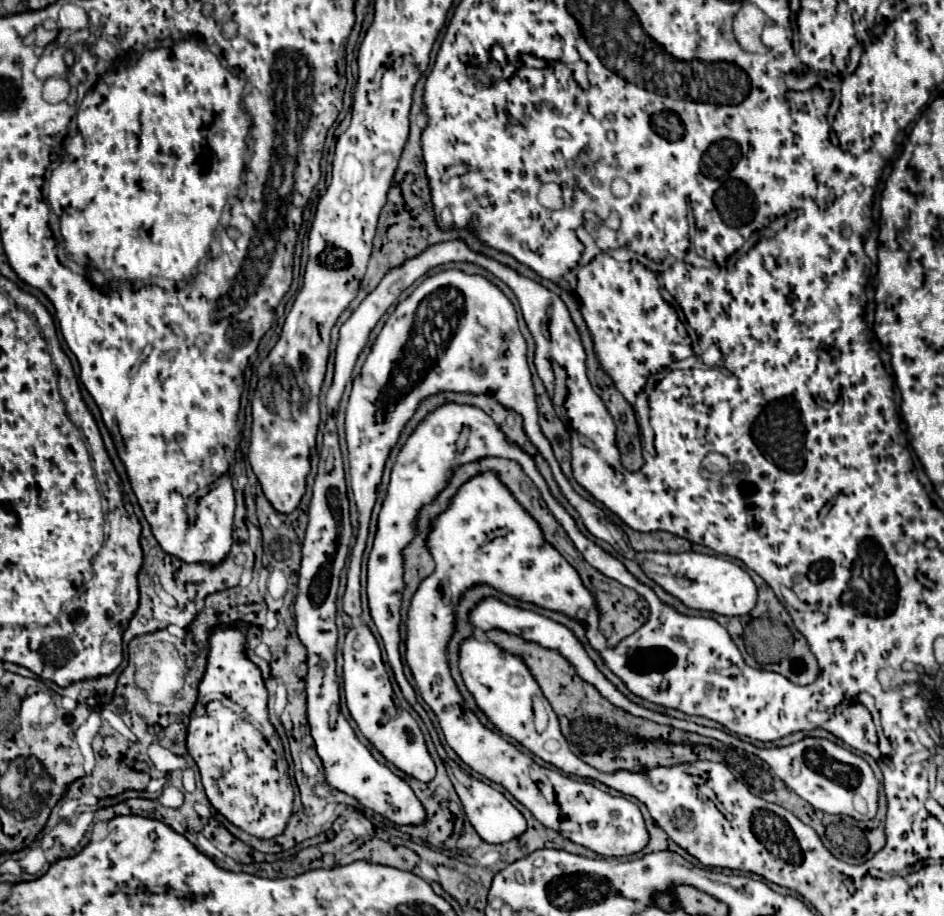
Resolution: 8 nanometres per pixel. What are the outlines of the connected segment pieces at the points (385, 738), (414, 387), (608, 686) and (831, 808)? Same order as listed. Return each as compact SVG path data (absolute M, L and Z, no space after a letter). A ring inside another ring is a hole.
M356 622L356 626L348 630L342 646L342 654L344 654L346 704L348 704L350 716L358 724L364 738L370 740L370 744L404 774L414 776L420 782L430 782L436 776L436 766L426 748L424 734L418 728L418 722L410 716L410 712L394 704L394 692L382 662L380 646L372 636L372 632L368 630L368 626L364 626L362 622Z
M450 268L434 276L428 276L406 300L402 300L396 310L386 320L382 332L378 334L372 350L354 378L350 400L346 406L346 442L348 442L348 462L350 462L350 482L354 490L354 500L360 514L360 532L349 555L348 584L342 598L344 612L358 618L360 608L360 560L366 547L366 534L370 524L370 514L376 500L376 486L380 484L384 462L390 448L398 442L404 424L412 418L418 402L430 394L452 390L452 392L472 392L472 394L494 394L496 400L514 408L524 418L524 430L540 454L548 460L552 474L568 498L568 502L578 510L586 528L596 538L610 542L620 550L614 540L604 512L584 500L574 492L568 478L562 474L558 460L554 458L548 438L542 434L538 424L538 406L532 386L532 374L526 360L526 340L518 328L516 310L504 292L494 286L484 276L466 274L462 270ZM414 338L422 338L422 350L418 352L412 344ZM396 372L404 374L404 382L396 382Z
M484 598L484 600L480 600L480 602L470 610L468 620L470 620L470 624L474 626L476 632L480 632L480 630L484 632L484 630L488 630L488 626L504 626L504 630L512 630L512 634L520 634L522 638L528 638L528 640L532 640L532 642L540 642L542 646L560 650L560 654L564 654L564 658L568 658L568 660L572 662L572 666L576 666L576 672L580 674L580 678L584 678L586 682L592 682L592 686L596 686L596 688L600 690L600 694L604 694L604 698L608 698L612 704L620 706L622 710L626 710L626 712L630 712L630 714L634 714L634 716L646 718L648 710L642 708L642 706L638 706L638 704L634 704L634 702L630 702L630 700L596 668L594 660L586 654L582 642L580 642L580 640L574 636L574 632L568 630L566 626L562 626L562 624L558 624L558 622L554 622L554 620L550 620L550 618L546 618L546 616L534 612L534 610L524 610L524 608L518 608L518 606L508 606L508 604L500 602L498 598Z
M668 716L668 718L670 720L654 720L654 722L666 724L666 726L672 726L672 728L680 728L680 730L686 730L686 732L696 732L696 734L702 734L702 736L710 736L710 738L716 738L720 742L732 744L735 748L756 754L758 758L762 758L764 762L770 764L770 768L776 772L776 776L782 778L784 784L790 790L794 790L800 798L804 798L808 804L812 804L818 810L824 810L828 814L846 814L846 816L852 816L856 820L870 820L876 814L880 782L876 780L870 764L862 756L850 752L844 746L838 746L838 744L834 744L834 742L830 742L826 738L804 738L804 740L788 744L788 746L756 748L749 742L742 741L731 734L726 734L724 730L698 726L694 722L678 720L678 718L672 718L672 716Z

